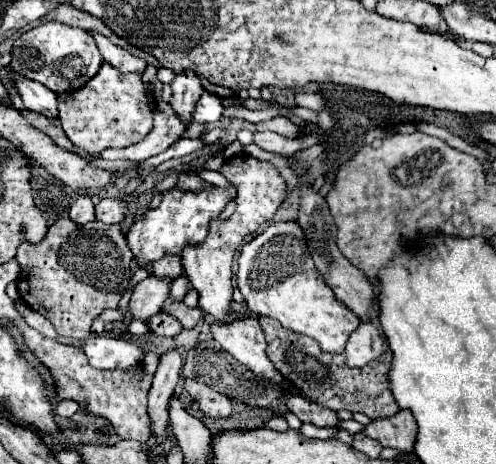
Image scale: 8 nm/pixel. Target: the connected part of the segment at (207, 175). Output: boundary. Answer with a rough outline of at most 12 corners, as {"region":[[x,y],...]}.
{"region":[[192,168],[203,180],[225,188],[231,183],[217,171]]}

